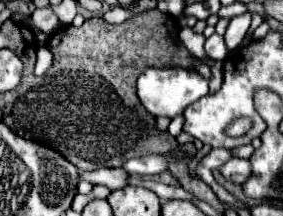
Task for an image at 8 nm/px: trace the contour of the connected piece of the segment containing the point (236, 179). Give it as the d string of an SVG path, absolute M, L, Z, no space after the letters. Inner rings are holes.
M230 159L220 167L220 173L224 175L226 181L234 185L242 185L244 179L248 179L250 175L250 163L248 159Z

